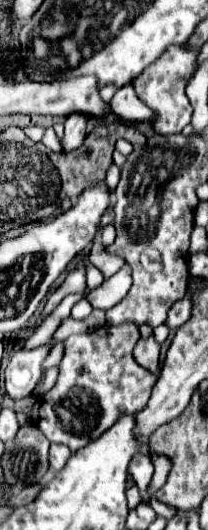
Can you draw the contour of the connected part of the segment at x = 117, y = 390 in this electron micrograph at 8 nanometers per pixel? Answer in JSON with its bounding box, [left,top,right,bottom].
[29,321,161,453]

